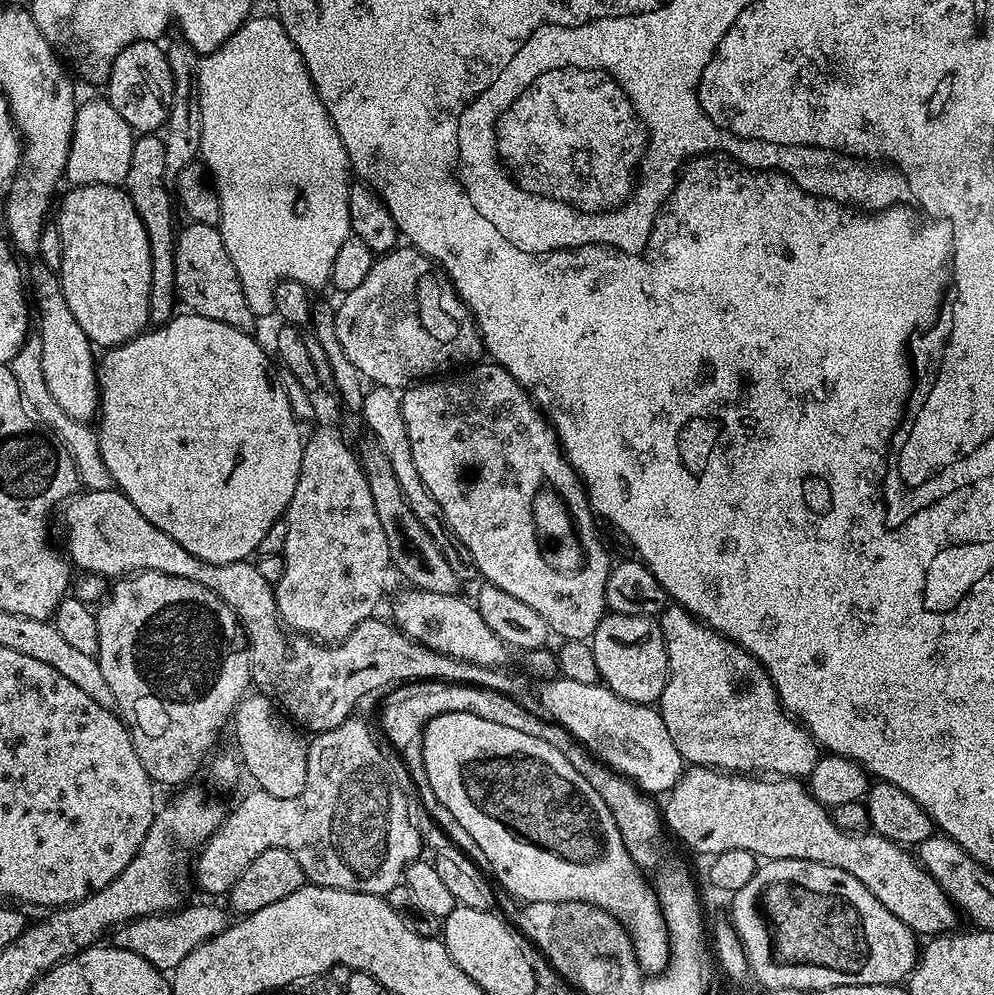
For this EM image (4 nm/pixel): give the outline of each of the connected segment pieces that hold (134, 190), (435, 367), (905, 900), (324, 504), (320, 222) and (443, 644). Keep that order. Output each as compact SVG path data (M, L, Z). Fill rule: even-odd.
M142 134L139 135L134 142L133 150L132 150L132 162L130 162L130 170L128 170L127 178L124 183L125 191L128 194L128 197L131 198L131 202L134 204L134 208L138 211L138 216L142 220L143 228L147 232L147 240L150 242L150 254L151 254L151 286L150 286L150 306L148 307L148 318L149 321L153 325L159 326L165 324L166 322L170 322L175 318L175 316L181 311L182 303L180 295L176 292L176 283L174 282L174 252L176 247L176 237L175 234L176 225L174 226L172 222L172 204L174 208L174 200L171 194L171 191L166 188L166 180L168 180L169 172L166 168L166 154L164 150L164 141L163 139L156 134Z
M397 246L373 259L366 282L347 292L341 300L344 301L335 309L335 326L343 353L367 381L370 379L379 387L404 390L425 378L447 373L444 371L451 364L472 366L477 363L478 357L472 348L479 349L482 341L472 313L456 293L448 275L417 248Z
M699 766L685 767L684 772L680 775L680 780L667 793L665 804L662 804L662 820L668 828L685 844L688 848L693 848L696 852L705 852L708 858L722 854L726 850L746 850L752 852L758 858L764 860L809 860L810 862L822 862L826 866L838 866L838 870L846 870L846 874L854 874L854 878L858 878L858 882L862 882L862 886L866 886L866 890L870 890L870 894L874 894L874 898L878 898L878 902L882 902L882 906L886 906L886 910L890 910L890 914L894 914L894 918L898 918L898 922L902 922L909 930L915 932L917 937L931 938L941 934L948 934L957 927L956 916L958 917L958 909L952 900L942 890L942 886L938 886L938 882L934 882L934 878L930 878L930 874L920 865L919 859L915 855L912 856L907 847L902 844L895 844L886 838L875 834L867 836L851 836L842 830L838 830L838 826L834 826L832 814L823 804L819 804L808 790L808 785L800 778L761 778L756 774L733 774L725 772L719 768L701 768Z
M324 424L305 439L298 486L294 486L294 498L290 498L283 519L286 522L284 573L274 586L276 613L291 631L303 632L327 645L342 641L363 620L373 619L375 612L372 611L384 596L384 583L393 565L360 457L338 429Z
M259 14L253 15L251 18L245 20L244 25L232 35L225 44L222 45L218 50L207 53L199 61L199 68L197 70L198 80L198 94L201 100L202 110L202 138L201 148L199 153L199 159L204 164L203 167L210 173L211 183L214 185L216 190L216 197L220 200L220 223L218 225L220 233L222 234L222 242L226 242L226 250L230 254L230 262L234 262L234 270L238 270L238 278L242 282L242 291L246 296L246 303L250 310L253 312L256 318L262 318L262 316L268 316L276 312L275 306L275 288L278 287L282 280L293 280L294 282L302 283L309 290L315 290L320 288L323 284L327 285L332 278L332 267L334 266L334 258L338 255L338 249L342 246L342 242L346 242L346 238L352 235L352 227L350 226L350 214L348 213L348 189L350 187L350 165L348 163L348 155L346 154L346 146L342 146L342 138L338 134L338 130L334 126L334 122L330 118L330 114L326 110L326 106L322 102L322 98L318 94L318 90L314 86L314 82L310 78L310 74L306 70L304 65L304 59L302 54L298 50L298 46L294 46L294 42L290 38L290 34L286 34L286 30L282 26L280 17L275 14L269 14L269 16L259 16Z
M407 590L392 604L392 616L396 627L403 630L412 640L422 646L433 648L452 656L456 660L465 660L471 664L481 664L484 668L504 666L510 655L504 641L498 639L494 630L482 622L475 603L462 600L461 595L448 595Z

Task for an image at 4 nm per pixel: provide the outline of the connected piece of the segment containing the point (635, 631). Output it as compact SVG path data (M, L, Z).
M608 612L590 638L604 687L635 704L655 705L668 681L668 655L659 623L650 616Z

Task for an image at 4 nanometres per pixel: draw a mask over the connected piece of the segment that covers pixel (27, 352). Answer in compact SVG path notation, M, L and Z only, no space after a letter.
M29 335L28 339L24 341L24 345L18 350L16 357L13 358L10 367L14 378L18 378L20 392L24 395L24 403L28 405L36 419L60 439L62 446L66 446L76 467L76 472L80 475L81 485L90 492L113 488L110 470L106 470L106 462L102 462L102 450L97 433L93 429L91 432L88 429L91 427L85 421L70 418L66 414L66 410L62 410L62 406L58 406L58 402L54 402L50 390L46 387L46 374L42 372L42 342L39 335Z

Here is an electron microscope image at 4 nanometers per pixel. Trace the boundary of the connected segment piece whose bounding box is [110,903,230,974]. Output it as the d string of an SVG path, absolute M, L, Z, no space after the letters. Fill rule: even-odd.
M190 904L167 914L143 916L129 924L121 924L111 933L111 943L117 948L138 954L138 958L146 958L146 962L160 972L171 973L180 965L182 958L190 954L190 950L198 950L198 946L225 932L230 923L229 913L223 907L220 909L216 904Z

